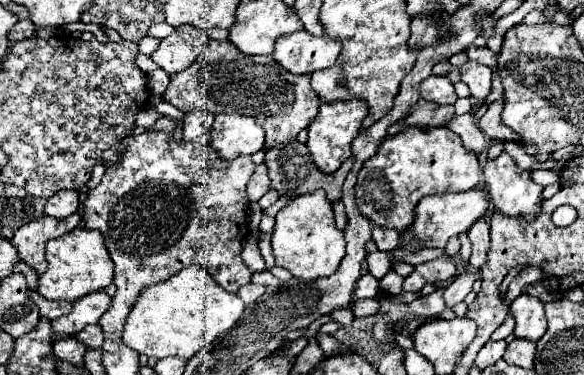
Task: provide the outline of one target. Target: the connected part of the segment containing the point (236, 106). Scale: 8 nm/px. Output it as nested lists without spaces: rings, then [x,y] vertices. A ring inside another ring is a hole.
[[[210,41],[194,65],[170,79],[162,99],[182,113],[206,109],[210,113],[250,115],[266,131],[264,149],[294,141],[312,123],[320,107],[320,97],[310,87],[310,75],[292,75],[272,55],[244,55],[230,41]]]

